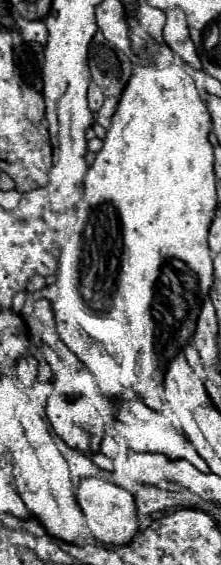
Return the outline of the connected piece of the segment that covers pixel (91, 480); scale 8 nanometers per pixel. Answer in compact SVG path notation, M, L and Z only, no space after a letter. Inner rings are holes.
M89 476L83 478L77 486L77 500L85 514L87 528L91 534L105 542L105 544L127 544L137 534L137 516L135 516L135 500L133 496L123 490L121 486L115 486L113 482Z

